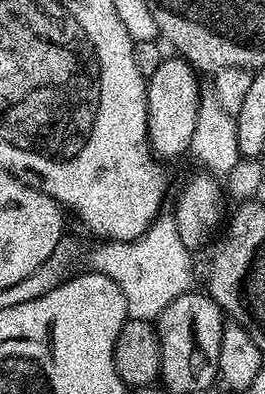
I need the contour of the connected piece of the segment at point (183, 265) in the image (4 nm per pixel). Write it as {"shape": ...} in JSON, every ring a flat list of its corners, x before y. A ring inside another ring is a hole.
{"shape":[[159,214,154,224,138,239,127,243,102,241,97,245,99,247,94,247,87,253,85,266,91,271,112,277,112,281,116,281,116,285,120,285,120,293,124,293,126,298,126,313,131,319,157,320,158,314,168,305,172,305,172,301,176,301,176,297,191,290,193,283,190,282,194,279,194,263,190,260,192,251,191,248,184,245,178,232,178,220,174,218,173,214]]}

